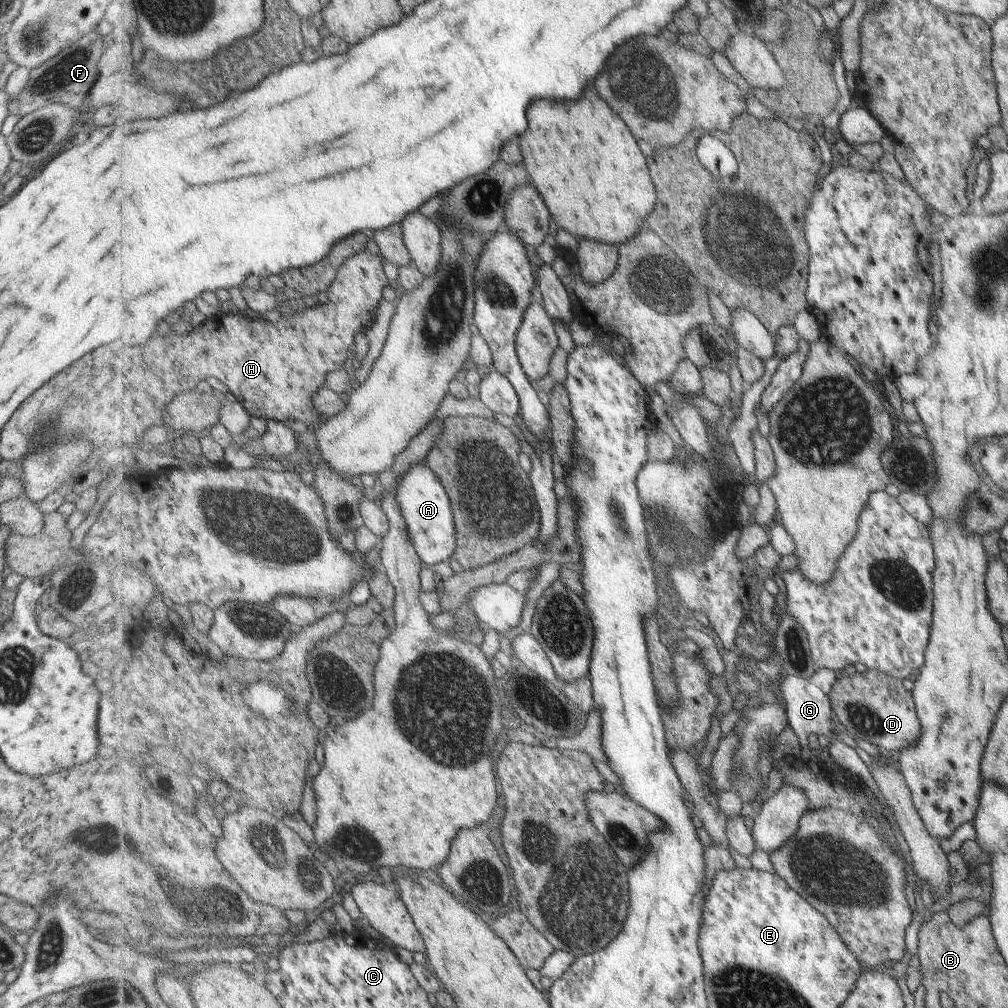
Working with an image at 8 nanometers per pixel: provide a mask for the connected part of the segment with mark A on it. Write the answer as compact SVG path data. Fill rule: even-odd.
M425 461L410 465L398 486L397 500L404 514L411 542L425 566L449 561L457 551L457 527L448 490Z

